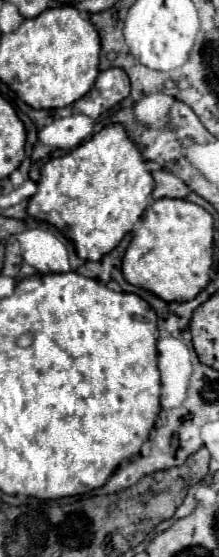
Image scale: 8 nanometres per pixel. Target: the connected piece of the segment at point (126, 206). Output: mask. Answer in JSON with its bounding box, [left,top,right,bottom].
[28,125,154,261]

